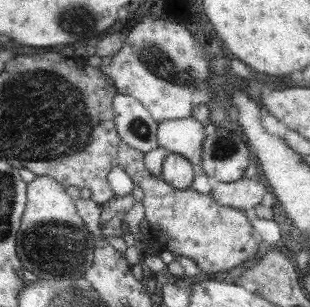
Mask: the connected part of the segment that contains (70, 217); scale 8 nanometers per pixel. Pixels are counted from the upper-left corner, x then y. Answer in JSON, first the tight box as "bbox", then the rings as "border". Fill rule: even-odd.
{"bbox":[18,176,95,280],"border":[[[36,176],[33,181],[29,182],[28,204],[27,208],[24,208],[23,220],[20,226],[24,226],[24,232],[22,232],[22,228],[19,229],[18,253],[24,269],[30,270],[36,276],[47,280],[50,280],[50,276],[70,278],[70,280],[84,278],[86,270],[94,262],[95,235],[90,234],[90,230],[86,230],[86,225],[82,222],[82,218],[78,216],[76,208],[74,208],[74,199],[66,194],[64,185],[60,186],[59,181],[50,176]]]}

